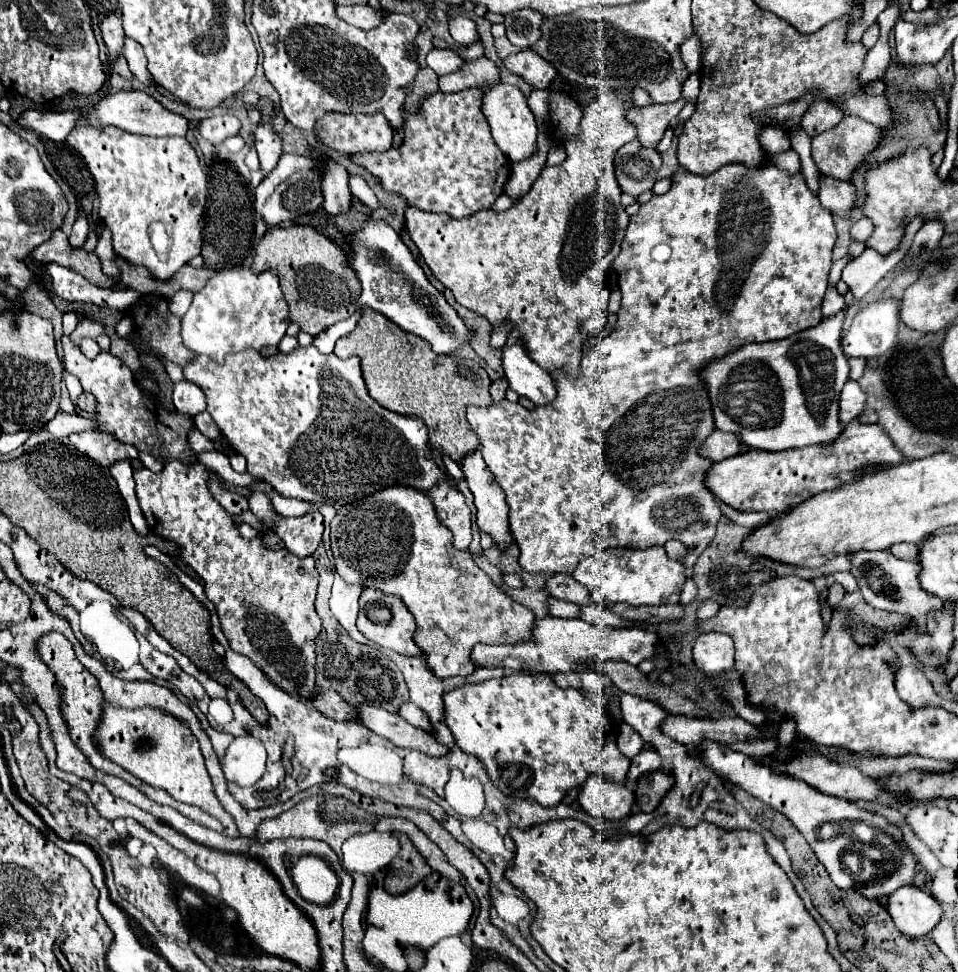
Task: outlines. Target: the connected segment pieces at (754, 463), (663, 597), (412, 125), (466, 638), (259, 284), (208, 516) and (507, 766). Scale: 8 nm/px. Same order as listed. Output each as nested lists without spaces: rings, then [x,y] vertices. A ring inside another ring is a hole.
[[[854,419],[832,443],[790,449],[784,453],[764,453],[760,449],[750,449],[736,457],[714,463],[706,475],[706,487],[716,495],[716,499],[728,503],[734,509],[780,513],[786,507],[794,507],[816,493],[854,481],[868,465],[896,465],[902,457],[904,455],[894,447],[890,437],[886,437],[878,425],[862,425]]]
[[[652,547],[646,551],[606,549],[594,557],[582,559],[572,577],[580,585],[586,585],[592,599],[602,605],[616,601],[628,605],[662,605],[680,601],[680,593],[686,583],[686,569],[680,561],[668,559],[664,547]]]
[[[474,87],[474,89],[458,91],[458,93],[442,93],[442,91],[438,91],[438,93],[430,95],[430,97],[422,103],[422,109],[420,109],[418,115],[410,115],[410,113],[404,111],[404,115],[406,115],[406,125],[404,125],[404,143],[402,143],[402,147],[398,147],[398,149],[388,149],[386,153],[364,153],[364,155],[356,155],[354,159],[356,159],[356,163],[360,163],[366,171],[370,171],[372,175],[380,177],[382,185],[384,185],[388,191],[396,191],[396,193],[404,195],[410,205],[416,205],[416,207],[422,209],[422,211],[446,213],[446,215],[452,215],[452,217],[460,219],[460,217],[470,217],[470,215],[474,215],[474,213],[480,211],[480,209],[492,207],[494,201],[502,195],[504,185],[506,185],[506,181],[508,181],[508,177],[510,177],[510,161],[504,157],[504,153],[498,149],[498,145],[494,143],[494,139],[492,139],[492,135],[490,135],[490,127],[488,127],[484,115],[480,113],[480,99],[482,99],[482,93],[480,93],[480,89],[476,89],[476,87]]]
[[[408,487],[382,489],[370,497],[364,497],[360,503],[340,507],[330,523],[330,529],[336,571],[346,583],[376,587],[384,593],[398,595],[404,601],[408,611],[416,617],[418,629],[414,633],[414,641],[420,645],[422,653],[428,657],[430,669],[438,677],[473,673],[476,667],[470,654],[476,643],[530,643],[526,639],[532,639],[536,615],[496,587],[472,561],[468,551],[458,551],[452,545],[452,533],[440,525],[426,493]]]
[[[226,267],[194,295],[188,313],[182,317],[182,341],[196,355],[224,361],[228,353],[280,345],[288,325],[288,301],[282,295],[276,271],[254,273],[246,267]]]
[[[170,461],[164,465],[160,473],[152,473],[150,469],[134,469],[136,495],[140,501],[140,509],[146,517],[150,533],[172,541],[180,557],[200,575],[204,581],[206,597],[216,605],[216,613],[222,625],[222,631],[232,647],[232,651],[246,655],[254,661],[258,669],[262,669],[270,681],[282,687],[286,693],[306,701],[316,693],[314,683],[314,639],[320,633],[320,617],[314,609],[318,571],[312,557],[300,559],[292,555],[288,549],[270,549],[264,545],[260,537],[244,539],[238,533],[238,525],[230,513],[224,513],[212,493],[208,493],[208,469],[200,463],[184,465],[182,461]]]
[[[512,673],[484,683],[462,685],[442,697],[446,725],[456,745],[484,763],[494,787],[508,797],[536,801],[544,807],[558,805],[566,791],[578,787],[592,773],[600,773],[608,781],[624,783],[630,759],[616,747],[616,729],[607,712],[607,698],[604,703],[595,703],[592,691],[562,689],[552,683],[552,675],[548,673]]]

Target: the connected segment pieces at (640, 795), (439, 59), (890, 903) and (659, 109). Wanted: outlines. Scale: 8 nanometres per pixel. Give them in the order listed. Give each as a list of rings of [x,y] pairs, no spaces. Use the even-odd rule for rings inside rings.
[[[656,771],[640,777],[636,787],[636,805],[640,807],[640,811],[644,813],[654,811],[672,785],[674,785],[674,777],[664,771]]]
[[[432,49],[426,57],[426,63],[436,75],[448,75],[460,71],[468,61],[452,49]]]
[[[904,885],[886,897],[886,909],[894,919],[896,929],[908,937],[922,937],[930,933],[942,915],[936,899],[926,889],[914,885]]]
[[[684,99],[666,105],[648,105],[648,107],[628,107],[626,115],[632,125],[636,125],[636,139],[640,139],[646,147],[656,147],[662,139],[668,123],[680,113],[684,107]]]

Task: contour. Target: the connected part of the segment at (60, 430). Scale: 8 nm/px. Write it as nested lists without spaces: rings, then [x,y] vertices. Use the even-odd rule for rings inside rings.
[[[58,411],[56,417],[48,421],[48,425],[44,425],[43,429],[50,437],[56,437],[56,439],[62,439],[74,431],[100,431],[94,419],[82,417],[78,413],[66,413],[66,411]]]

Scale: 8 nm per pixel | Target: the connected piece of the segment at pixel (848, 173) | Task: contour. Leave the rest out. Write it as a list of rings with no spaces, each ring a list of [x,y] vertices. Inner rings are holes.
[[[844,117],[836,127],[816,135],[812,139],[812,157],[820,169],[822,175],[826,177],[834,177],[834,179],[842,179],[842,181],[850,181],[856,167],[872,153],[880,147],[882,143],[882,129],[860,119],[860,117]]]

